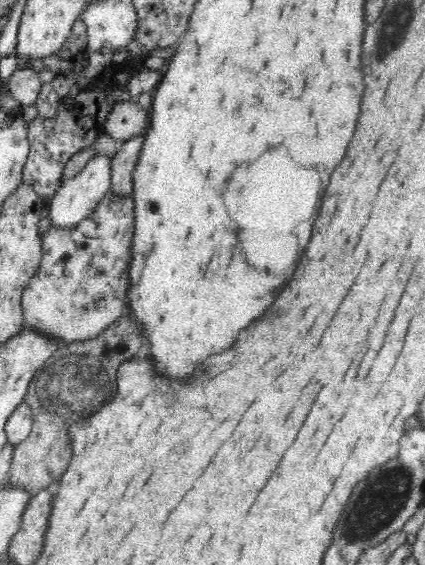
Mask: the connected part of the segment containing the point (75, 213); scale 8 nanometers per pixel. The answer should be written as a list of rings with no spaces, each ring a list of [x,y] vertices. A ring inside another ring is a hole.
[[[95,152],[81,172],[77,172],[75,176],[64,180],[60,184],[60,188],[51,196],[50,204],[50,220],[59,226],[72,226],[83,220],[87,214],[94,212],[95,206],[107,193],[110,193],[111,184],[111,156]]]

